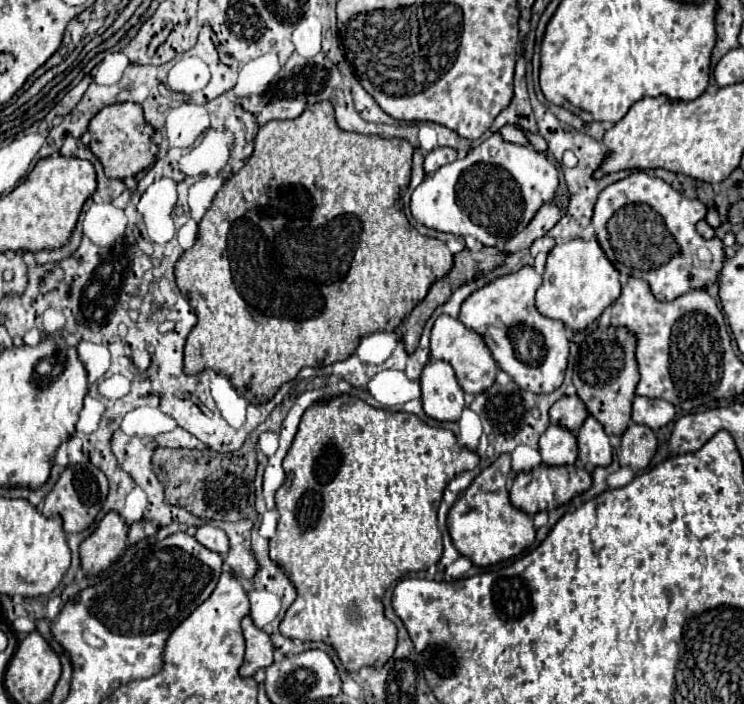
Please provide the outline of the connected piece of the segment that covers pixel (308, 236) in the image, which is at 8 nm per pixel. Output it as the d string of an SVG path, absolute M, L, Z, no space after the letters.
M327 100L307 108L295 120L271 120L265 126L261 126L255 138L255 150L251 158L217 192L211 208L199 224L195 246L185 250L185 254L175 264L177 288L189 300L191 308L199 318L185 344L185 374L215 370L217 374L227 376L235 390L243 394L243 398L247 398L251 404L261 404L269 402L277 394L279 386L293 380L301 368L323 368L333 362L345 360L355 352L361 338L373 332L395 330L411 314L417 302L421 302L427 296L431 284L447 276L453 266L453 254L449 252L445 242L421 236L409 224L403 212L401 200L411 178L411 156L413 148L407 140L385 140L379 136L361 136L355 132L341 130L335 122L333 106Z

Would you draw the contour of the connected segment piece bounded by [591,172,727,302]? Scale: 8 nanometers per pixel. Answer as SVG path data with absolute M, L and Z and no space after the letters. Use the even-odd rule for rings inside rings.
M635 172L607 186L599 194L591 224L607 260L621 274L645 280L655 298L659 298L661 302L669 302L691 290L707 288L719 282L719 274L723 262L727 260L727 254L719 238L705 240L695 230L695 224L703 218L705 212L707 208L699 198L685 198L661 178L647 176L645 172ZM627 204L649 204L657 214L653 214L653 222L649 214L645 222L619 222L619 228L623 230L609 230L609 220L619 208Z

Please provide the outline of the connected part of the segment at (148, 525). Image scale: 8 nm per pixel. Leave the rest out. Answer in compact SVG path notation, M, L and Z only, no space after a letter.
M141 520L141 522L135 522L131 528L129 528L129 542L131 544L137 544L139 540L150 536L155 536L159 528L153 524L153 522L147 522L147 520Z

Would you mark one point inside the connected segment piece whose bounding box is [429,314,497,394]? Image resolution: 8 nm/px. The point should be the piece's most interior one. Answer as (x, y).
(474, 366)

